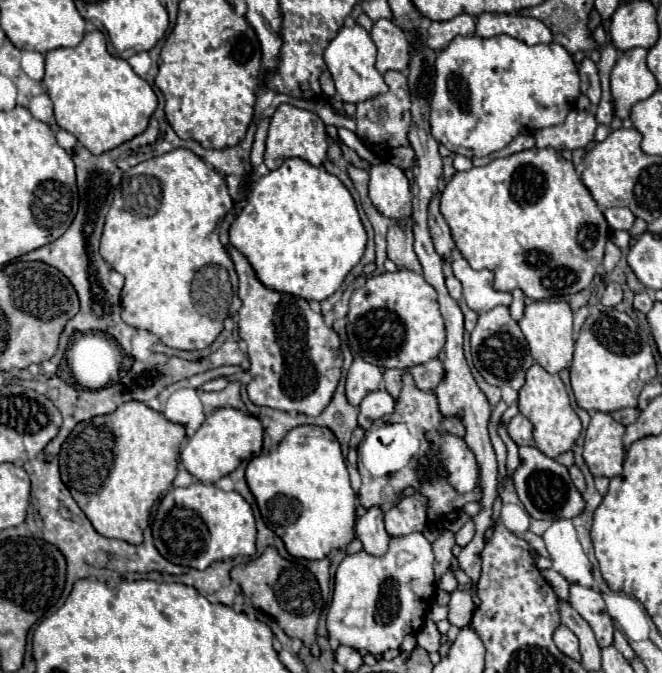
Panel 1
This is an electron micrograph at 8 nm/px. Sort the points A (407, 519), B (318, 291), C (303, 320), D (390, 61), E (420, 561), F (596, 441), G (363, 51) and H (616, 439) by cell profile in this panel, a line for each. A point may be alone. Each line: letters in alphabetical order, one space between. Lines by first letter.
A
B
C
D
E
F H
G

